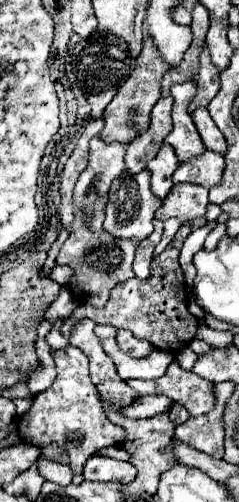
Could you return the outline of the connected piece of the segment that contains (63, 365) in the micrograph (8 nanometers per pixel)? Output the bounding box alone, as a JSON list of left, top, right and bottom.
[18,351,124,475]

